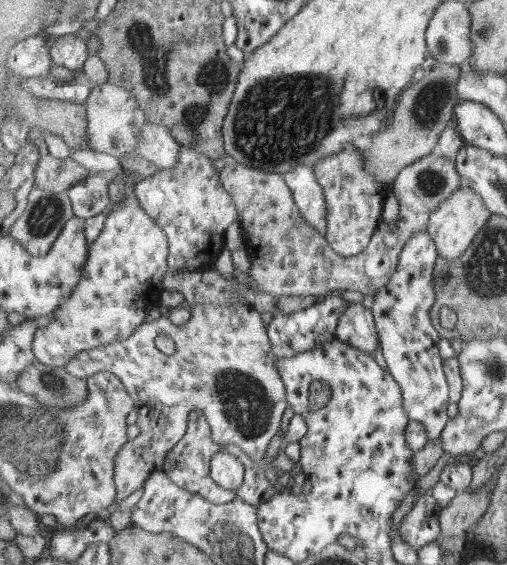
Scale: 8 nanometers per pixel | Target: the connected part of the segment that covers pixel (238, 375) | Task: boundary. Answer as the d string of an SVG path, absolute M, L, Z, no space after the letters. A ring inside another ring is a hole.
M251 302L234 303L233 306L195 303L191 317L183 325L172 324L168 317L160 316L138 326L125 340L77 354L64 367L69 374L79 379L88 379L105 371L116 374L137 402L137 408L151 406L149 416L157 420L157 424L151 422L153 428L149 436L141 430L118 454L118 493L116 502L107 510L114 510L121 500L145 486L146 477L143 475L162 470L165 457L188 432L190 412L194 408L206 414L216 443L221 446L237 444L244 456L260 463L271 440L281 430L281 420L288 404L286 386L277 370L277 359L261 313ZM159 334L173 338L177 347L175 355L164 354L155 346L153 339Z

